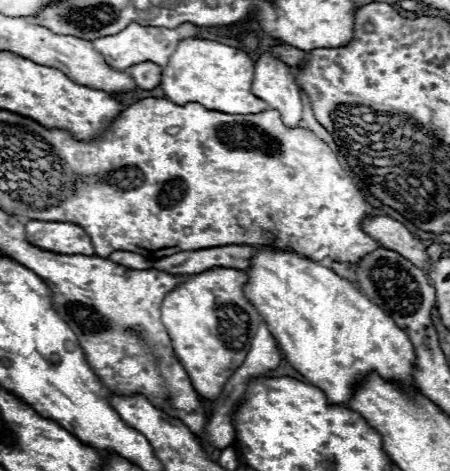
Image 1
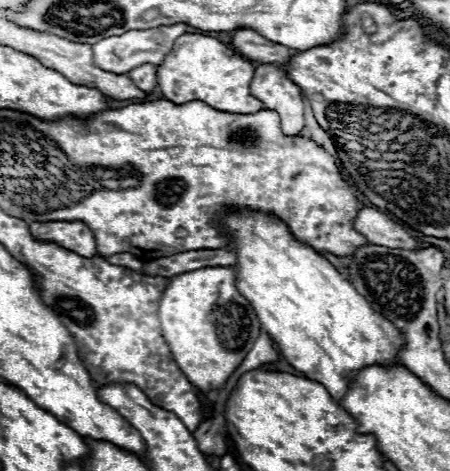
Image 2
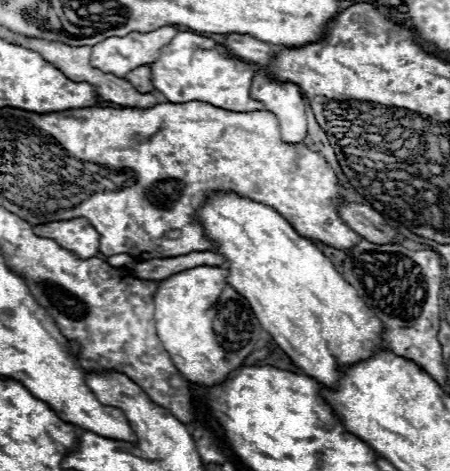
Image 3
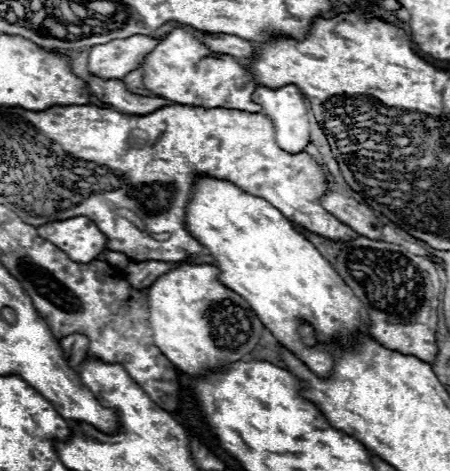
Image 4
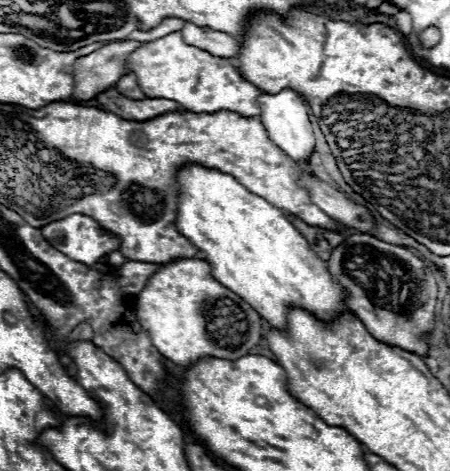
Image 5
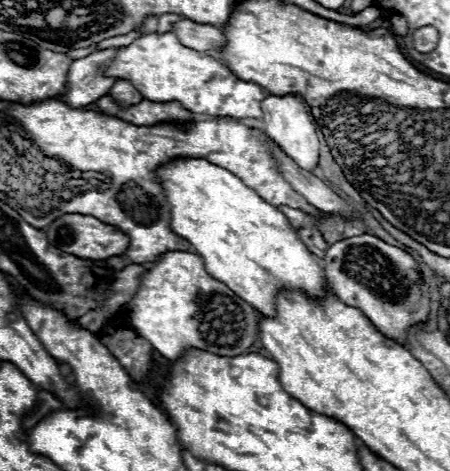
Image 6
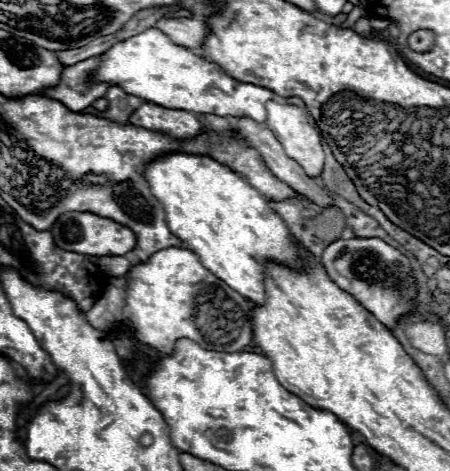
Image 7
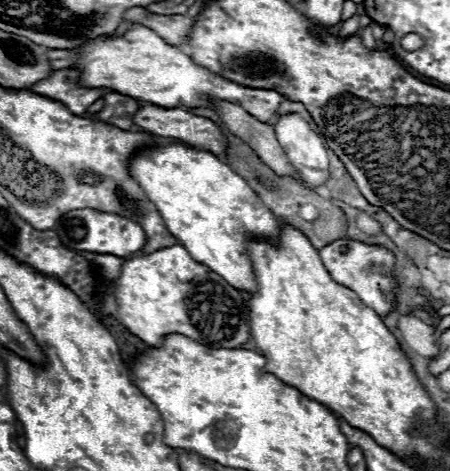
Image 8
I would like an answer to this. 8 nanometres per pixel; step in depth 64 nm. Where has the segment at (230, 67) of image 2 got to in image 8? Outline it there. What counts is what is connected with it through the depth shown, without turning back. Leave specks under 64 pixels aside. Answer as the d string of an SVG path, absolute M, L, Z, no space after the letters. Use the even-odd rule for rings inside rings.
M136 24L118 38L96 38L84 44L80 50L84 50L84 56L74 64L82 66L80 84L88 88L116 90L140 102L150 102L164 108L206 108L208 100L232 102L236 106L242 106L260 122L270 122L282 102L282 96L276 90L246 88L218 74L212 74L208 68L198 66L188 54L184 54L176 46L166 44L154 30L142 24Z

